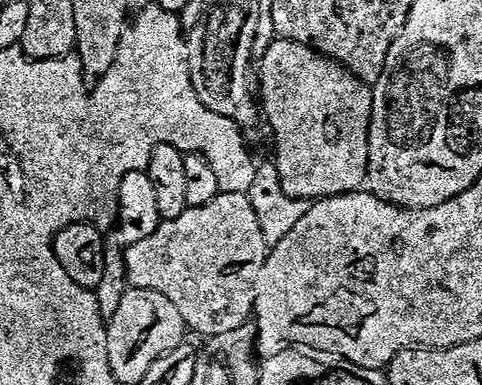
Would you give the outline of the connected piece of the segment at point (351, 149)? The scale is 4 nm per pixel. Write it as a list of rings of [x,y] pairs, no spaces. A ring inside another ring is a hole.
[[[276,39],[276,44],[267,48],[263,56],[263,104],[261,100],[261,112],[267,115],[267,124],[271,127],[271,136],[275,139],[275,161],[273,167],[279,173],[279,185],[283,187],[283,193],[293,197],[294,200],[318,202],[327,199],[328,196],[344,196],[346,192],[357,192],[364,187],[367,179],[367,159],[369,158],[369,126],[371,125],[371,113],[365,107],[365,100],[359,96],[343,96],[343,83],[349,80],[348,73],[338,66],[331,66],[327,76],[319,68],[314,68],[311,63],[317,60],[316,53],[312,49],[295,43],[294,40]]]

